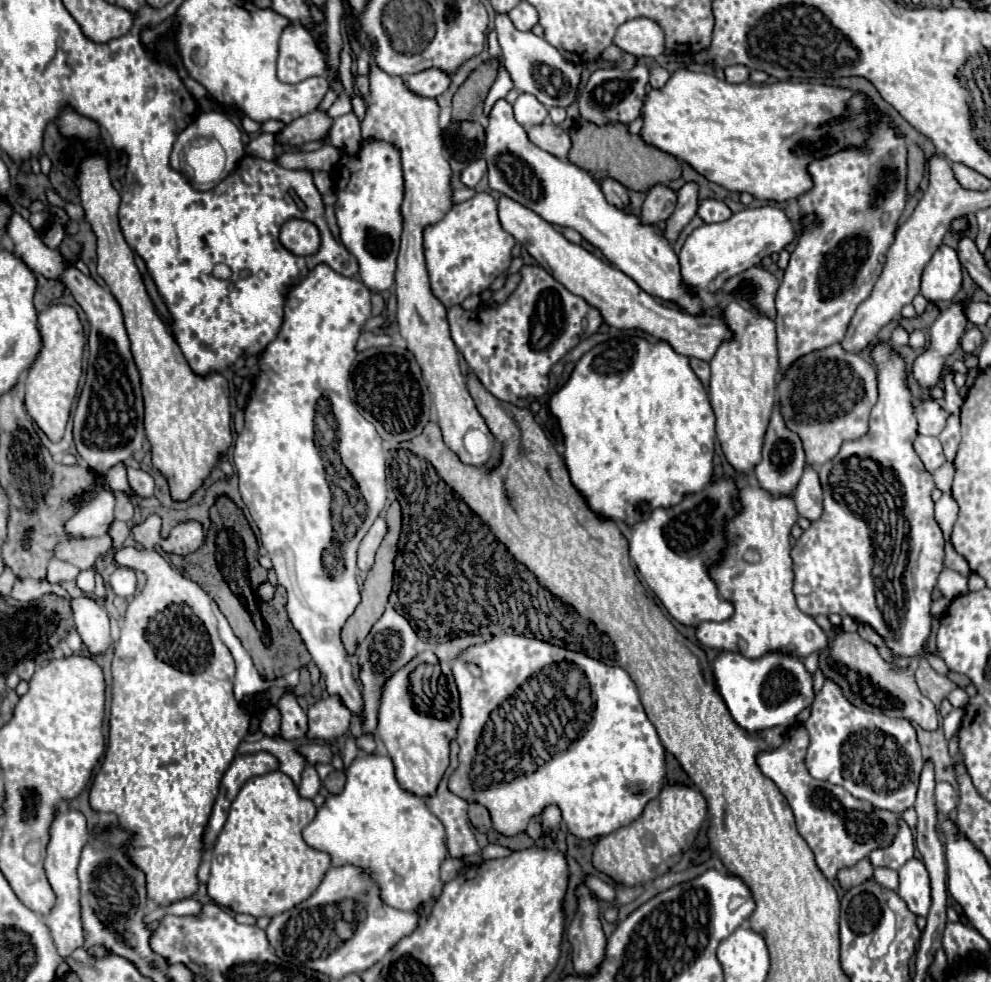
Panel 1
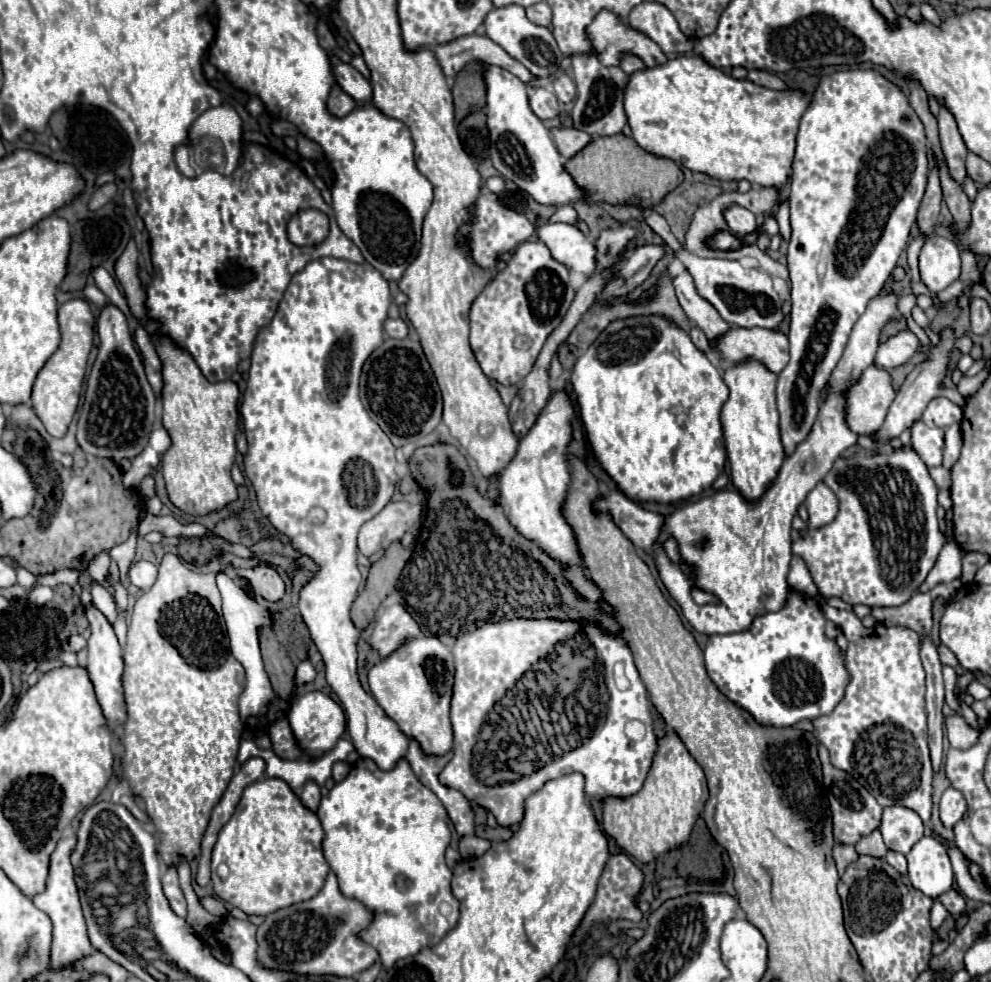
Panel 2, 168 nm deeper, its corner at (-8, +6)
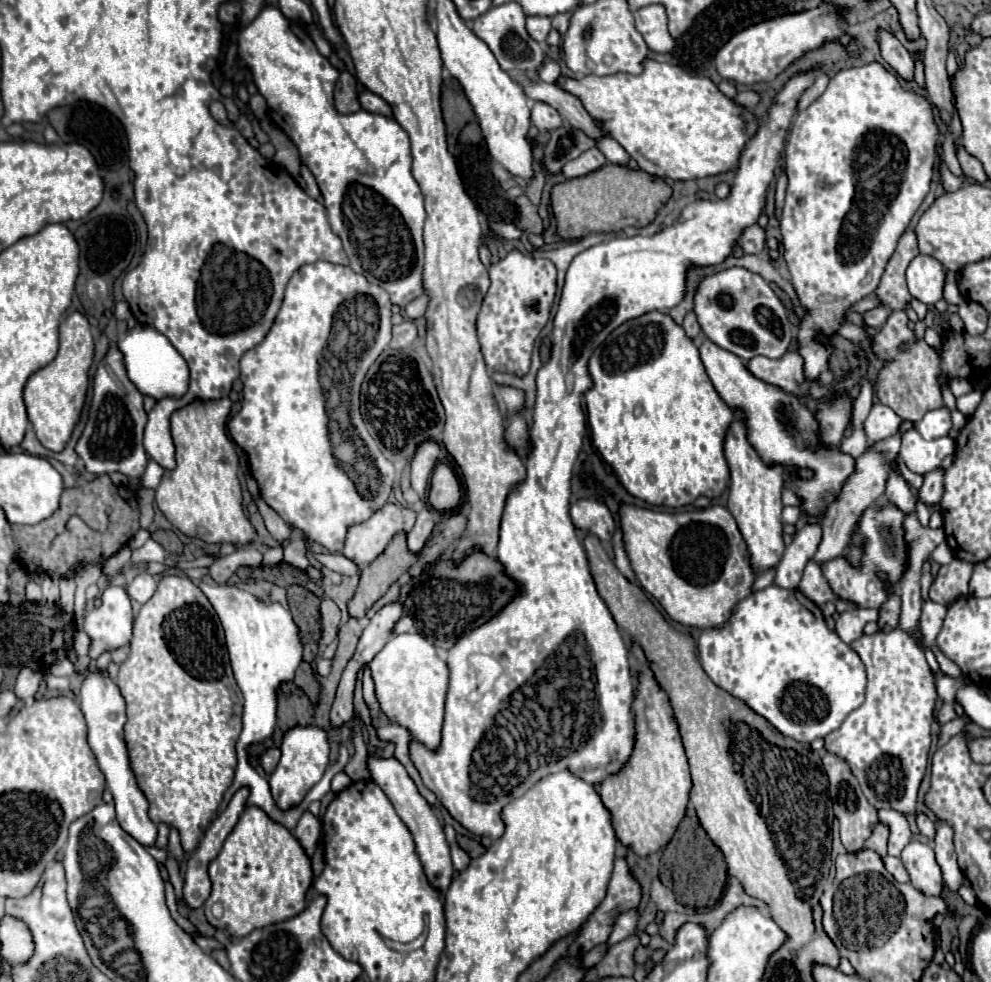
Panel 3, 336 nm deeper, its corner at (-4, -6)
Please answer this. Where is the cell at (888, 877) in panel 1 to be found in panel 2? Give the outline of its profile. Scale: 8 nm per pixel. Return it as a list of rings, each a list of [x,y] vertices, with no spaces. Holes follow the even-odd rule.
[[[889,850],[887,856],[885,856],[885,860],[887,860],[893,868],[897,868],[901,874],[907,874],[907,858],[905,858],[903,854],[899,854],[899,852],[895,852],[895,850]]]

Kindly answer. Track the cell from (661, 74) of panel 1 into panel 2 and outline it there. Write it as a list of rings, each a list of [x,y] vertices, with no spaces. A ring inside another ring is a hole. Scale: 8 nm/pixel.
[[[601,10],[593,18],[593,22],[585,28],[585,34],[589,38],[589,44],[591,44],[593,52],[597,54],[597,58],[603,66],[619,66],[619,60],[625,54],[633,54],[633,56],[641,58],[645,62],[645,66],[657,66],[657,64],[663,64],[667,60],[667,56],[661,52],[661,48],[647,34],[641,34],[639,30],[633,30],[627,24],[627,20],[621,20],[611,10]]]

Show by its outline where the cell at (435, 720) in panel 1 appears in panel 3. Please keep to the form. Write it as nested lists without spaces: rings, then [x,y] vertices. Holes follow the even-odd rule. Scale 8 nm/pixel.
[[[399,634],[391,638],[383,650],[377,652],[369,664],[375,682],[375,698],[381,712],[395,724],[407,728],[419,744],[429,750],[437,750],[441,744],[443,704],[447,694],[449,672],[445,660],[437,656],[433,644],[419,634]]]

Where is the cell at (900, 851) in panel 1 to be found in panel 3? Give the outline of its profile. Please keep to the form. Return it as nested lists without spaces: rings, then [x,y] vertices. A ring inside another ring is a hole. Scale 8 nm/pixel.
[[[879,810],[879,822],[889,828],[889,856],[899,856],[901,850],[913,840],[905,814],[895,810]]]

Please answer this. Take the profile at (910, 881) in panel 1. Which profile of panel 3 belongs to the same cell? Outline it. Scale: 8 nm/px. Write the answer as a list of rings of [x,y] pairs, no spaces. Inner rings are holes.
[[[913,840],[901,852],[901,862],[909,872],[911,886],[925,896],[941,896],[945,890],[941,866],[937,866],[933,848],[919,840]]]

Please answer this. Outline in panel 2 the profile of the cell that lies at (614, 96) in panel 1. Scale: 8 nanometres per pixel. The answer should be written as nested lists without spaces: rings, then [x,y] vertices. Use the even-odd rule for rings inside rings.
[[[593,52],[575,54],[573,58],[573,80],[577,84],[577,100],[571,110],[573,128],[585,130],[591,136],[613,136],[623,130],[627,116],[623,112],[623,88],[627,74],[615,66],[603,66]]]

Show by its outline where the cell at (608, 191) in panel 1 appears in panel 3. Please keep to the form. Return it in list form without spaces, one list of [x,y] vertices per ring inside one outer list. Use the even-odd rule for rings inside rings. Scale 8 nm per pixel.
[[[727,268],[711,276],[703,276],[695,290],[693,304],[705,336],[743,360],[759,354],[767,358],[781,358],[791,344],[793,334],[785,306],[759,274],[745,268]]]

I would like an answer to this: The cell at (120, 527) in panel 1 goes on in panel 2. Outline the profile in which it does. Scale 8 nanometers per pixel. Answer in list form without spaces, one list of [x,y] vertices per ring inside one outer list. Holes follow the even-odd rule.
[[[101,552],[99,556],[95,556],[95,558],[89,562],[89,566],[87,566],[91,578],[95,578],[97,582],[105,580],[105,578],[107,578],[107,570],[109,570],[109,562],[111,562],[111,560],[109,560],[109,554],[107,554],[107,552]]]

